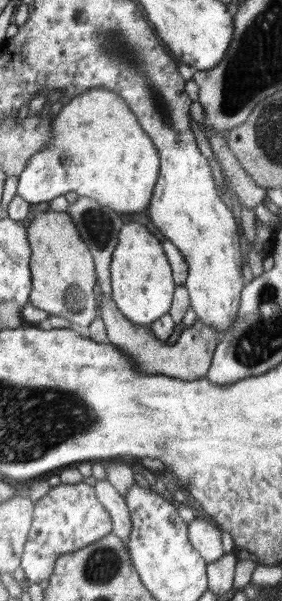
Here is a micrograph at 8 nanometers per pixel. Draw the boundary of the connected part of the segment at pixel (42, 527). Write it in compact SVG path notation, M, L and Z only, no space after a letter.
M81 481L51 487L45 496L34 503L33 520L20 562L26 580L30 583L47 580L59 555L77 551L107 536L112 530L111 515L97 499L92 486Z

